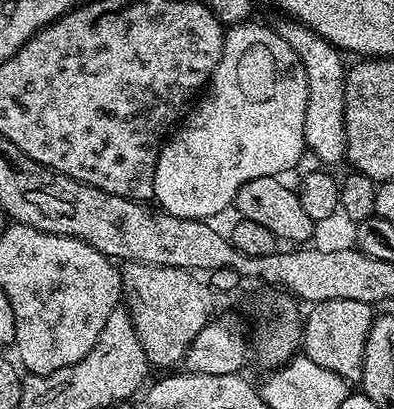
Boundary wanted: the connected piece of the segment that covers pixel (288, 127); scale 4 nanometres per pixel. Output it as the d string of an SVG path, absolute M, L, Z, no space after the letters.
M254 20L231 25L226 30L214 77L197 102L198 107L191 109L162 143L156 160L153 201L177 218L214 220L217 214L233 207L234 198L248 180L256 180L256 176L282 176L285 170L295 169L306 149L304 108L308 104L308 84L304 64L300 64L300 56L292 52L277 29L257 26Z

